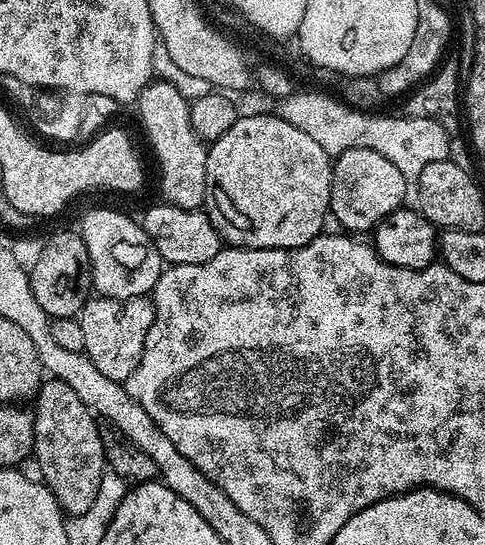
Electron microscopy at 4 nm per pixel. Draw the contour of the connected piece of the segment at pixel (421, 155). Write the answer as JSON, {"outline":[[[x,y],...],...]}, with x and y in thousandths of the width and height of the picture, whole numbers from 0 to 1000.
{"outline":[[[612,165],[594,176],[573,178],[571,209],[596,231],[612,231],[612,239],[629,239],[662,275],[689,290],[711,275],[777,275],[777,283],[794,283],[819,312],[843,334],[864,328],[868,312],[885,305],[885,297],[920,294],[926,286],[930,250],[899,220],[860,217],[845,209],[831,213],[773,213],[771,204],[728,198],[707,189],[705,182],[672,176],[666,169],[625,169]]]}

